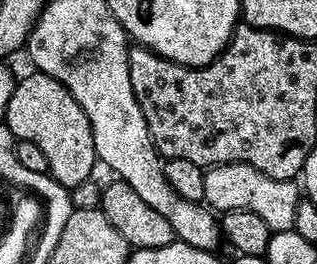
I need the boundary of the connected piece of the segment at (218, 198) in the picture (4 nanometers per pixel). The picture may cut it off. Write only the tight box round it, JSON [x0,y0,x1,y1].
[203,162,299,231]

